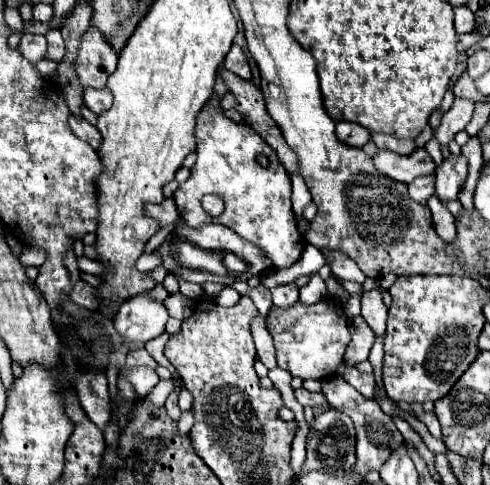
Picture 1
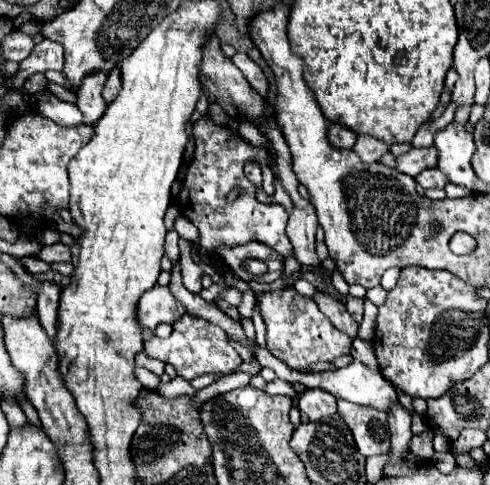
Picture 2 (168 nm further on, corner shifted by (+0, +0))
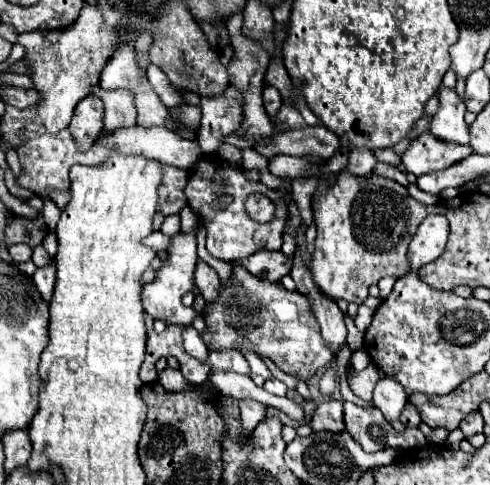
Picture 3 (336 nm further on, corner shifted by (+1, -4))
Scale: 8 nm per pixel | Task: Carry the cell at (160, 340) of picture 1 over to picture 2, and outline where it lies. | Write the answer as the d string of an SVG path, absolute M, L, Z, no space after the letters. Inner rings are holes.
M177 376L168 383L160 382L157 392L165 398L176 398L177 396L193 397L198 391L188 381Z

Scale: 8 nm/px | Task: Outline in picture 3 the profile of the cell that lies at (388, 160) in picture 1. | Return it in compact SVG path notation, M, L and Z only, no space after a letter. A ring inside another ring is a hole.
M424 132L416 140L412 140L410 148L402 154L402 164L414 176L422 176L428 172L444 170L470 154L472 146L446 144L432 136L432 132Z

